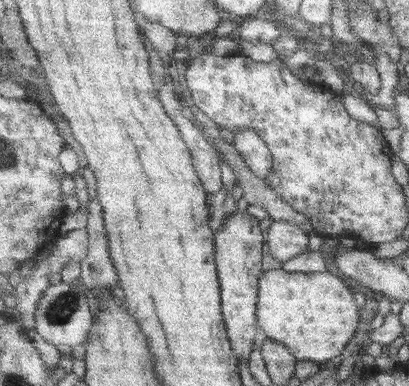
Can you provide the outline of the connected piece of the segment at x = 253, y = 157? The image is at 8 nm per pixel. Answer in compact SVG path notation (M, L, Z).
M245 128L235 132L235 147L241 152L245 163L259 178L267 178L273 168L274 157L265 140L254 129Z

